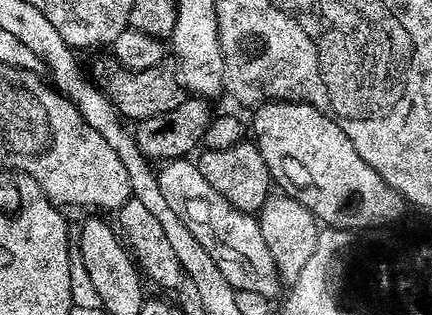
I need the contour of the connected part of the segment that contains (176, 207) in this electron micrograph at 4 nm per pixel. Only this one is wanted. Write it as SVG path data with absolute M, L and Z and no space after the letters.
M186 157L171 159L157 168L160 193L164 193L174 212L180 213L180 221L192 229L192 237L208 249L208 257L216 261L220 273L228 277L235 289L274 297L280 286L278 270L272 261L272 253L268 253L268 247L264 245L257 218L249 211L237 211L232 207L223 195L208 185L205 170L190 161Z

